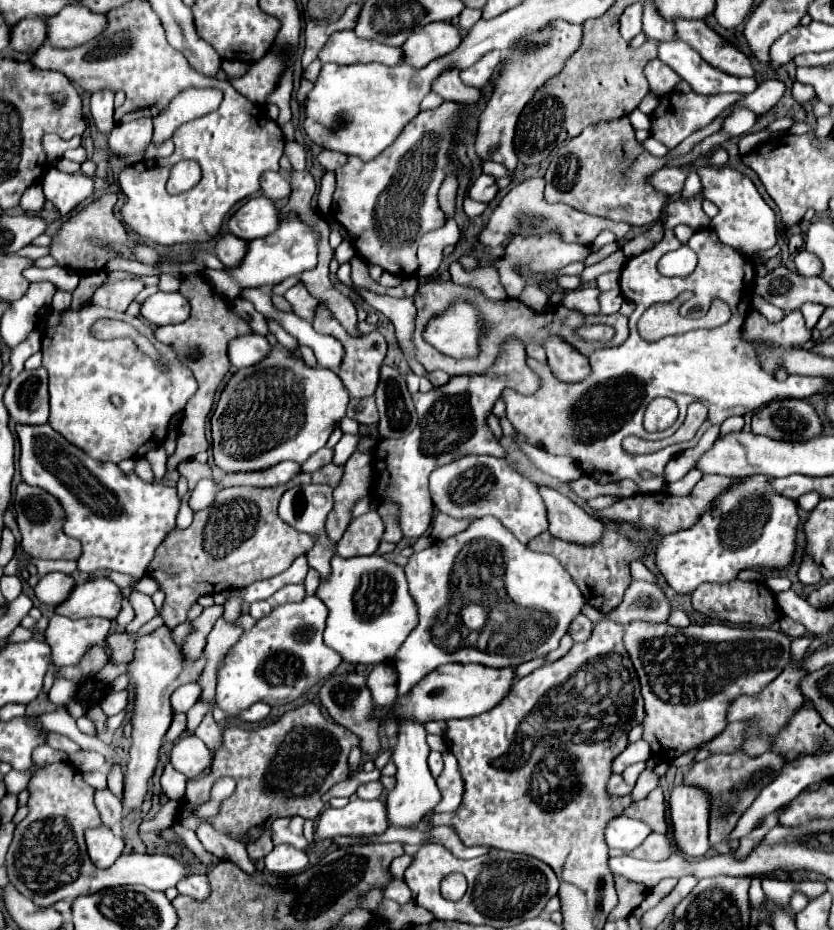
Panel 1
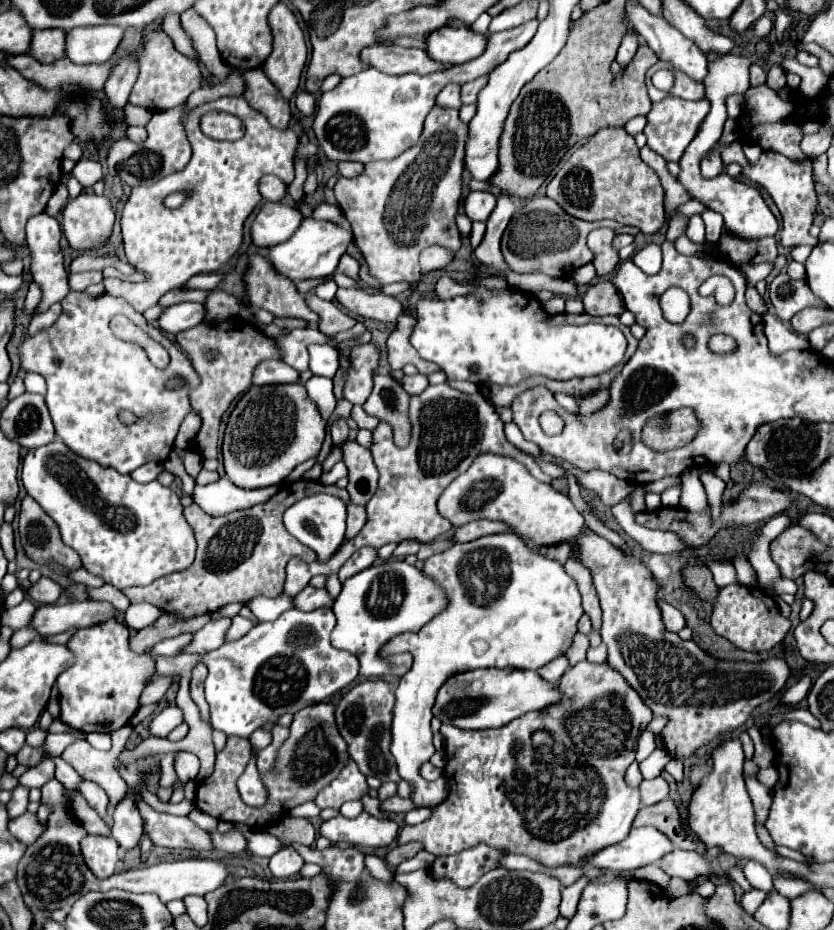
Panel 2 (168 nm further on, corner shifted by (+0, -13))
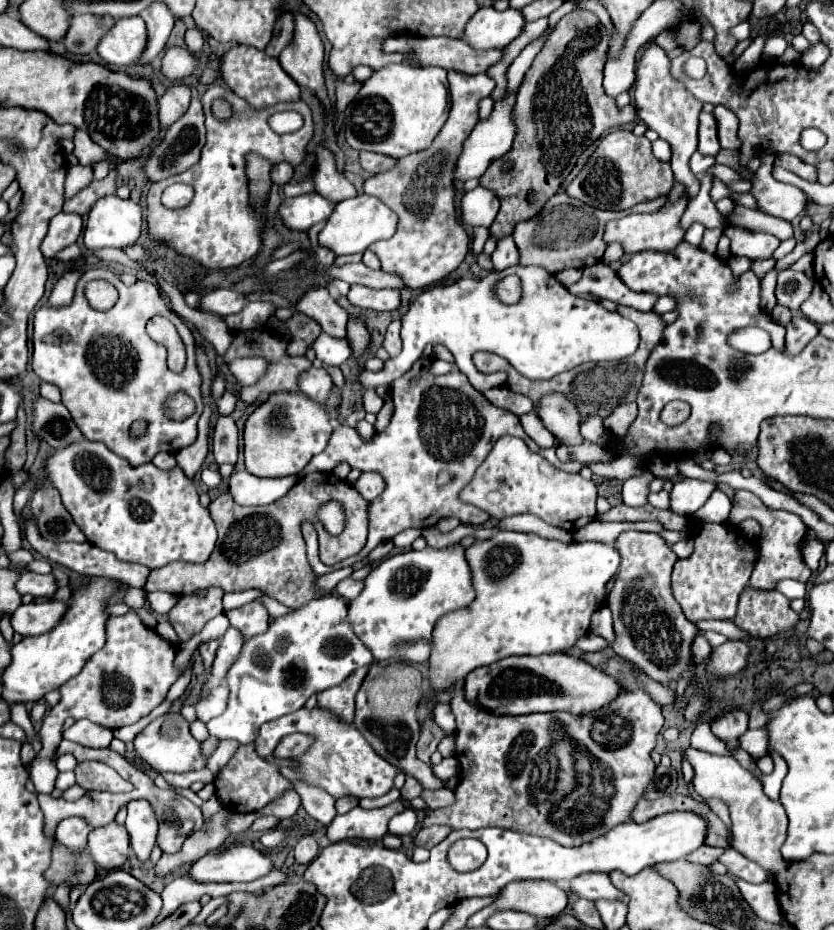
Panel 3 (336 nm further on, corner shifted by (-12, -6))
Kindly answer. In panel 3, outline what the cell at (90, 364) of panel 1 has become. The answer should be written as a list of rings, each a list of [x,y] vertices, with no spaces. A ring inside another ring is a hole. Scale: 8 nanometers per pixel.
[[[103,267],[89,269],[77,281],[75,297],[69,307],[41,307],[33,317],[33,371],[61,389],[63,405],[69,409],[73,423],[89,441],[105,443],[113,453],[125,457],[133,465],[149,463],[157,453],[177,453],[197,439],[197,421],[203,413],[201,373],[197,367],[195,339],[187,323],[177,317],[161,299],[153,283],[137,281],[123,285],[113,271]],[[105,279],[119,291],[117,303],[109,311],[89,307],[83,289],[89,281]],[[153,315],[167,317],[179,331],[187,347],[187,365],[181,373],[167,369],[167,351],[163,345],[149,339],[146,324]],[[175,391],[185,391],[193,397],[197,409],[181,423],[169,421],[163,415],[163,401]],[[135,419],[147,419],[149,427],[143,437],[131,439],[129,425]]]

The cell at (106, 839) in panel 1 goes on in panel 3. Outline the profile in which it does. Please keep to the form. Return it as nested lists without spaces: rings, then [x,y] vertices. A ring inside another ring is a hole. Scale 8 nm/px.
[[[115,821],[105,827],[97,827],[89,833],[87,847],[93,861],[101,869],[115,871],[127,859],[127,849],[129,849],[127,829],[123,825],[117,825]]]

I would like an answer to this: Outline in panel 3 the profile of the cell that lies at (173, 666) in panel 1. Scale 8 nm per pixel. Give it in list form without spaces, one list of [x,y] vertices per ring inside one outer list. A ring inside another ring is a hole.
[[[146,800],[131,801],[127,804],[125,827],[131,837],[131,847],[135,855],[145,861],[151,855],[151,849],[157,839],[157,819],[155,811]]]

